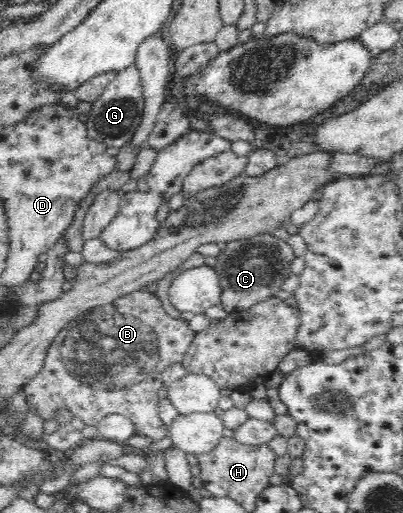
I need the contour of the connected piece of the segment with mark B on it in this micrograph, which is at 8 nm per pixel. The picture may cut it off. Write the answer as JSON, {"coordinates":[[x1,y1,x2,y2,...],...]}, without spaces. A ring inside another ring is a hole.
{"coordinates":[[140,290,129,293,124,297,119,297,112,303,92,308,91,310,77,315,74,319,71,319,60,330,60,333,57,334,56,339,52,341,52,345,48,347,46,359,40,373,38,373,32,381,29,381,23,387,28,407,33,407,45,421,53,419,60,407,67,407,70,412,72,412,72,416,80,418,80,420,84,422,85,426,96,427,98,426,98,423,104,419,104,417,120,414,124,415,130,422,133,423,134,433,152,438,152,443,160,441,163,437,168,436,168,427,164,426,164,422,162,422,162,419,160,418,158,409,161,399,157,397,157,391,162,389,163,386,161,375,166,367,170,367,170,365,174,365,175,363,181,363,183,357,188,351,189,345,193,342,195,333,190,329,186,320,172,318,168,315,168,313,166,313,166,311,164,311,164,307,162,305,164,305,164,303,162,303,155,293,148,292,147,290]]}

